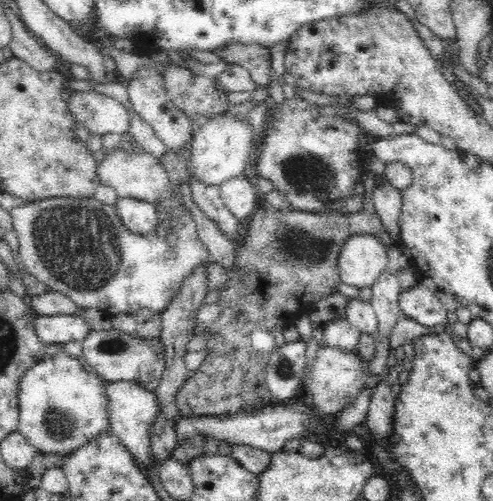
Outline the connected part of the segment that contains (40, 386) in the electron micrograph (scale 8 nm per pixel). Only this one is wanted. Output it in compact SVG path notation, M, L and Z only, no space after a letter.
M66 352L50 356L46 354L37 364L26 371L18 396L19 422L17 430L37 449L44 453L72 455L81 445L94 441L110 429L107 383L100 373L86 372L80 357L72 358Z

